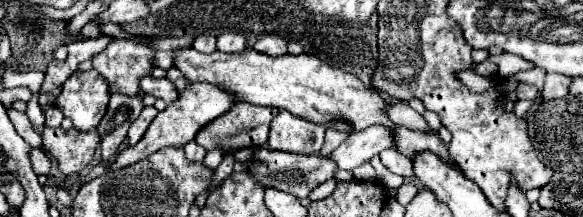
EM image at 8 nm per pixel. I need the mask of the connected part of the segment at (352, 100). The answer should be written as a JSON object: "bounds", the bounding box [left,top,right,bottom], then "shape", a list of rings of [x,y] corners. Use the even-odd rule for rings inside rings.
{"bounds":[174,46,452,164],"shape":[[[188,46],[188,48],[174,50],[174,66],[186,76],[186,80],[190,84],[208,82],[208,84],[230,90],[242,102],[288,110],[290,114],[302,116],[316,124],[326,124],[334,118],[344,118],[344,120],[352,122],[354,130],[364,130],[372,124],[384,124],[390,130],[394,130],[396,150],[402,152],[404,156],[414,158],[416,152],[432,150],[444,162],[452,164],[448,148],[440,142],[436,132],[412,132],[404,126],[392,124],[384,114],[386,102],[378,96],[378,92],[374,88],[364,86],[354,74],[334,68],[316,56],[282,54],[282,56],[272,58],[272,56],[260,54],[250,48],[244,52],[236,52],[236,54],[226,54],[220,50],[214,50],[212,54],[204,54],[204,52],[194,50],[192,46]]]}

